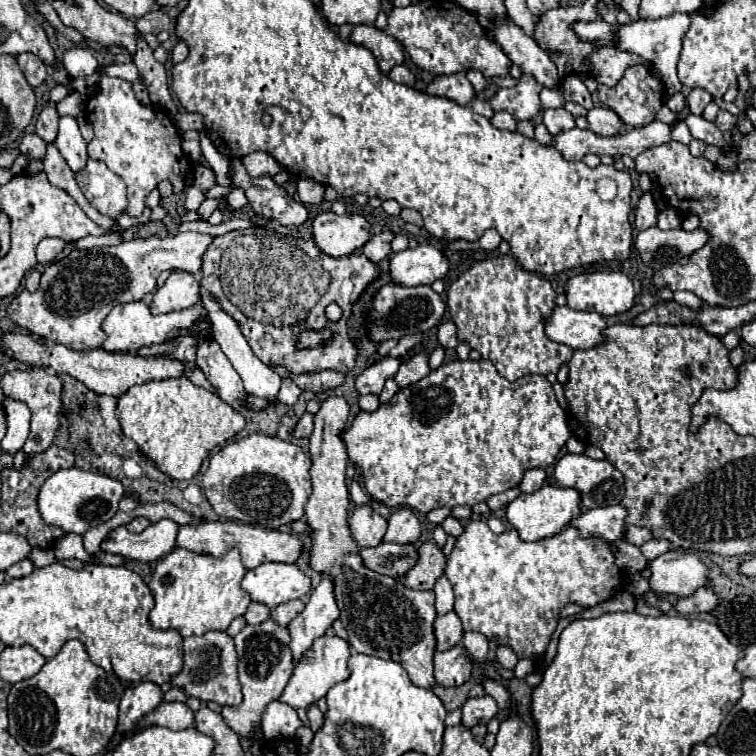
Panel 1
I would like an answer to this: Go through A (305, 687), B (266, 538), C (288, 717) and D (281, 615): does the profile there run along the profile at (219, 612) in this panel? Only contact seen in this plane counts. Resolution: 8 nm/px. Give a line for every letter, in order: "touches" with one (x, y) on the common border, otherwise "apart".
A: apart
B: touches (217, 556)
C: apart
D: apart

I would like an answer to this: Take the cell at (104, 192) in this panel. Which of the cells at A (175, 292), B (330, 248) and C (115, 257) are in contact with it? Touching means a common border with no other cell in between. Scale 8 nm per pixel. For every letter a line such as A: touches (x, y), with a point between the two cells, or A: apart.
A: apart
B: apart
C: apart

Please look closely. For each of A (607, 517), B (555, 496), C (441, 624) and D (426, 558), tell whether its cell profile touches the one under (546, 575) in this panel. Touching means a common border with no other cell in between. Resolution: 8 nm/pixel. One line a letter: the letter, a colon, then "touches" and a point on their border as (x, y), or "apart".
A: touches (589, 537)
B: touches (540, 538)
C: touches (459, 620)
D: touches (445, 565)

